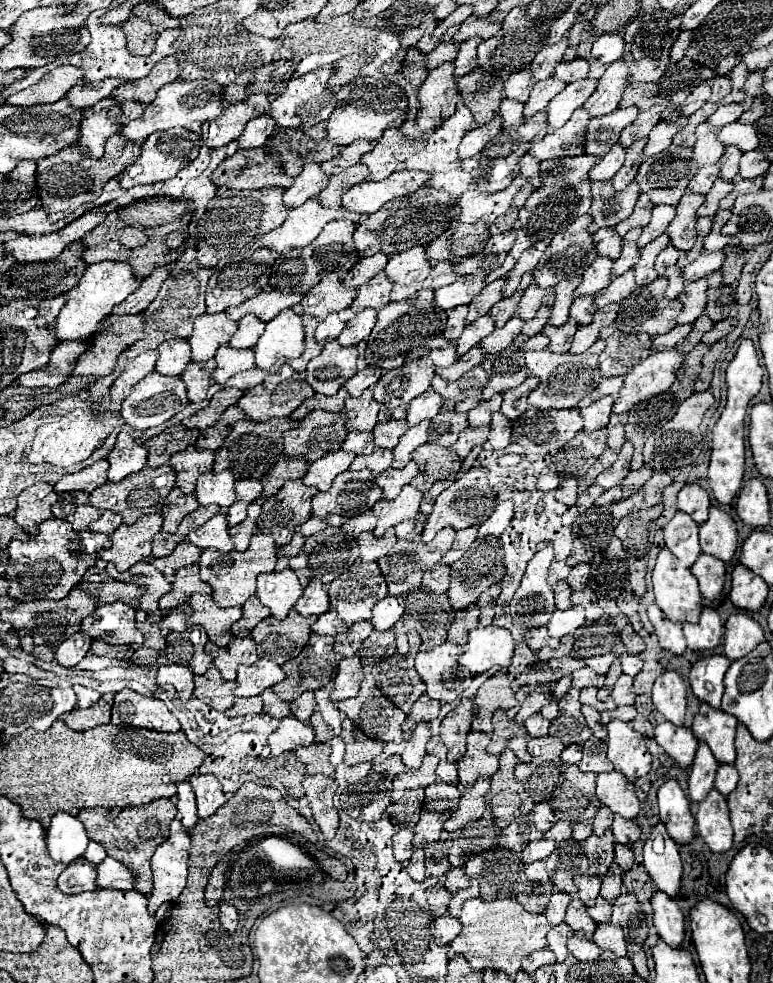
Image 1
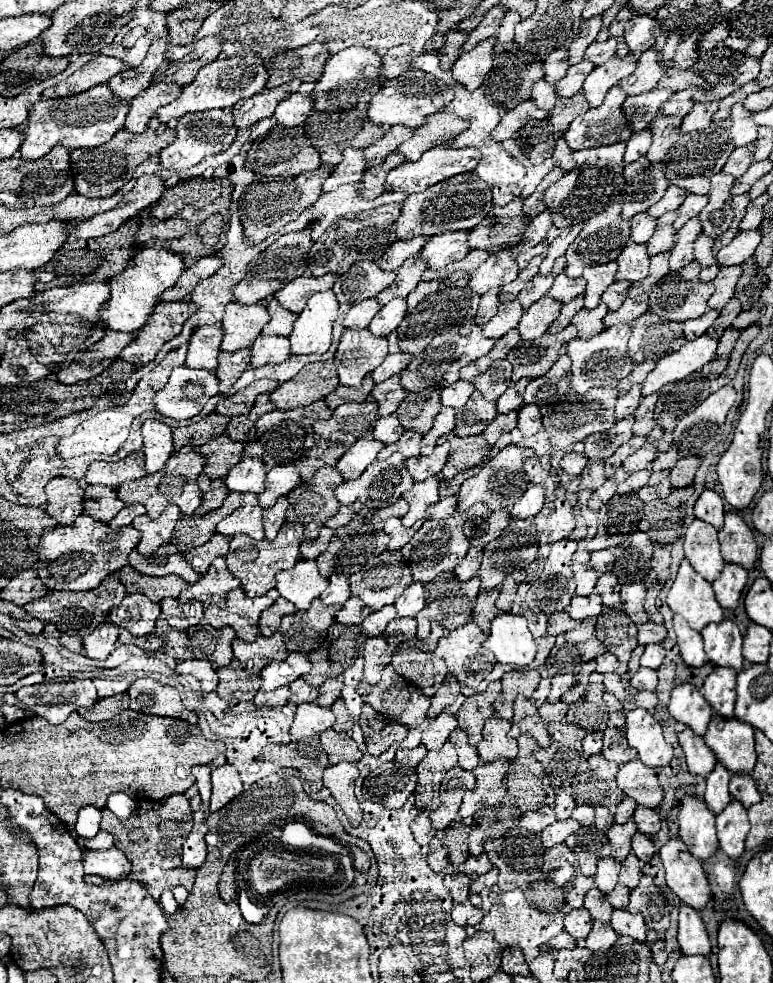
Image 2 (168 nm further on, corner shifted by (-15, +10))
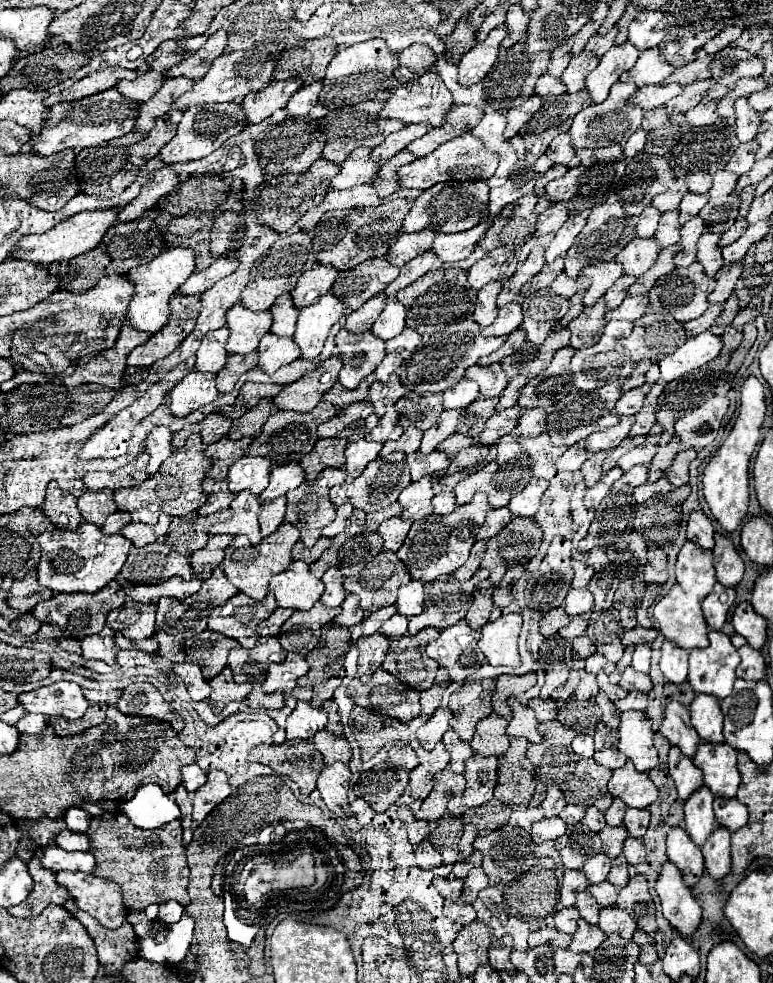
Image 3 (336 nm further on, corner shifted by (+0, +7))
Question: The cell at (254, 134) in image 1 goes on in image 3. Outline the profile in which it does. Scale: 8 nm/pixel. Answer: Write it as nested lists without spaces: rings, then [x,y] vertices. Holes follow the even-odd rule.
[[[313,82],[313,84],[297,90],[297,94],[293,94],[293,98],[289,100],[289,106],[287,106],[289,116],[295,116],[295,118],[307,116],[313,110],[313,106],[317,104],[321,88],[323,88],[323,82]]]

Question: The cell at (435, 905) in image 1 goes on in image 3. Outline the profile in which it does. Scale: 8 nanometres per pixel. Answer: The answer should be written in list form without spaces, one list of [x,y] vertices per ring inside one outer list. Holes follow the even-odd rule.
[[[437,877],[433,879],[432,884],[443,898],[457,902],[462,893],[464,881],[458,878]]]

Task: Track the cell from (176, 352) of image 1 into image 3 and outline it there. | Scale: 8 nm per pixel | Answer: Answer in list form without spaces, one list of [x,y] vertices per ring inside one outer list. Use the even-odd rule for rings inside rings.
[[[225,328],[209,332],[201,340],[201,346],[197,350],[195,370],[213,372],[213,374],[223,370],[225,364],[227,364],[227,358],[229,358],[229,352],[227,352],[227,346],[225,346],[227,338],[229,338],[229,330],[225,330]]]

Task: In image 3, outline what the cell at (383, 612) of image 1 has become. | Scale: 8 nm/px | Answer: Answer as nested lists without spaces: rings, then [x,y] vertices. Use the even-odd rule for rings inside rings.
[[[415,580],[415,582],[409,582],[405,586],[401,586],[399,590],[399,598],[397,598],[397,610],[399,614],[405,614],[405,616],[417,616],[423,612],[423,602],[425,602],[425,594],[423,594],[423,582],[421,580]]]

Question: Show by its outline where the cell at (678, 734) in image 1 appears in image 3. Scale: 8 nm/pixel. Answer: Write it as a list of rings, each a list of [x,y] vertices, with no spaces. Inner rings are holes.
[[[671,746],[669,750],[669,774],[675,780],[679,798],[685,802],[693,792],[697,792],[703,786],[703,774],[693,766],[691,758],[685,758],[677,746]]]

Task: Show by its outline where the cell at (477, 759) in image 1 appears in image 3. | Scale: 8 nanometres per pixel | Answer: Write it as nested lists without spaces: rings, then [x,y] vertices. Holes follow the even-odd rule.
[[[489,714],[477,724],[475,736],[471,740],[471,746],[477,754],[493,754],[503,756],[509,748],[509,736],[507,736],[507,718],[499,714]]]

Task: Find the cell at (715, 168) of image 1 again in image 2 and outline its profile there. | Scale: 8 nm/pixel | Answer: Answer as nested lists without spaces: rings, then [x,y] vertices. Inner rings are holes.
[[[754,143],[734,149],[732,155],[730,155],[730,159],[728,159],[726,165],[722,167],[722,171],[724,171],[726,175],[740,177],[740,175],[748,169],[748,165],[752,163],[752,153],[754,153]]]

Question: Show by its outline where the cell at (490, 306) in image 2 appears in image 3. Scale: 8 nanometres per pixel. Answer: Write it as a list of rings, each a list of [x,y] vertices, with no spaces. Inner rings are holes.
[[[489,282],[485,288],[479,290],[475,312],[473,312],[475,322],[479,322],[481,326],[493,324],[493,320],[497,318],[497,312],[499,312],[495,300],[501,290],[503,290],[503,282]]]

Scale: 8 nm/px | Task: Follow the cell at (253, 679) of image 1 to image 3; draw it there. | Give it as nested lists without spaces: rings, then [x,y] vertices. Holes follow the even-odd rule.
[[[297,656],[297,658],[287,658],[281,664],[273,664],[269,666],[267,678],[263,682],[263,690],[265,692],[279,692],[279,690],[291,690],[297,686],[297,678],[305,676],[309,672],[309,664],[305,660],[305,656]]]

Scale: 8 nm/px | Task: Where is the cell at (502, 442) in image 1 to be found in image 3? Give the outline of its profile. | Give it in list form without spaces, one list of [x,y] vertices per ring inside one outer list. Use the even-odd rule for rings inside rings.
[[[533,408],[533,410],[525,410],[517,430],[521,436],[539,436],[545,424],[547,424],[547,412],[543,408]]]

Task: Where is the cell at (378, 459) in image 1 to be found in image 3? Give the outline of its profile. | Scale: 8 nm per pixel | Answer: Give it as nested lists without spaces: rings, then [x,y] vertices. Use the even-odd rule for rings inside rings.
[[[407,428],[399,440],[385,442],[385,446],[383,446],[383,450],[381,450],[379,456],[387,456],[387,454],[391,454],[391,452],[395,452],[395,450],[401,450],[401,452],[405,452],[405,454],[417,452],[419,446],[421,446],[421,438],[423,438],[423,432],[421,432],[421,430],[417,430],[417,428]]]

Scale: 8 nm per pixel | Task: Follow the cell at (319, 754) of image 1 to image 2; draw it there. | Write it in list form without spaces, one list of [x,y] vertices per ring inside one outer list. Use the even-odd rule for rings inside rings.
[[[326,729],[324,733],[320,733],[320,743],[332,765],[336,765],[340,761],[356,763],[362,757],[360,749],[356,747],[356,743],[352,741],[352,737],[348,733],[338,733],[334,729]]]

